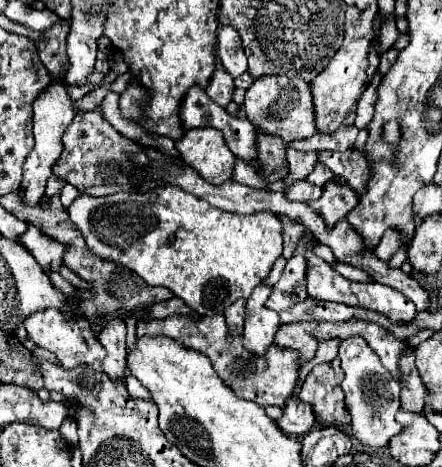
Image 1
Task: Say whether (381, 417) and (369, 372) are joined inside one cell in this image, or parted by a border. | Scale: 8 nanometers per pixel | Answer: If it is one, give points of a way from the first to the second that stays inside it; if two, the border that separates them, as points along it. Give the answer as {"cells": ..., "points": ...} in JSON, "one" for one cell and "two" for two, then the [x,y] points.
{"cells":"one","points":[[370,395]]}

